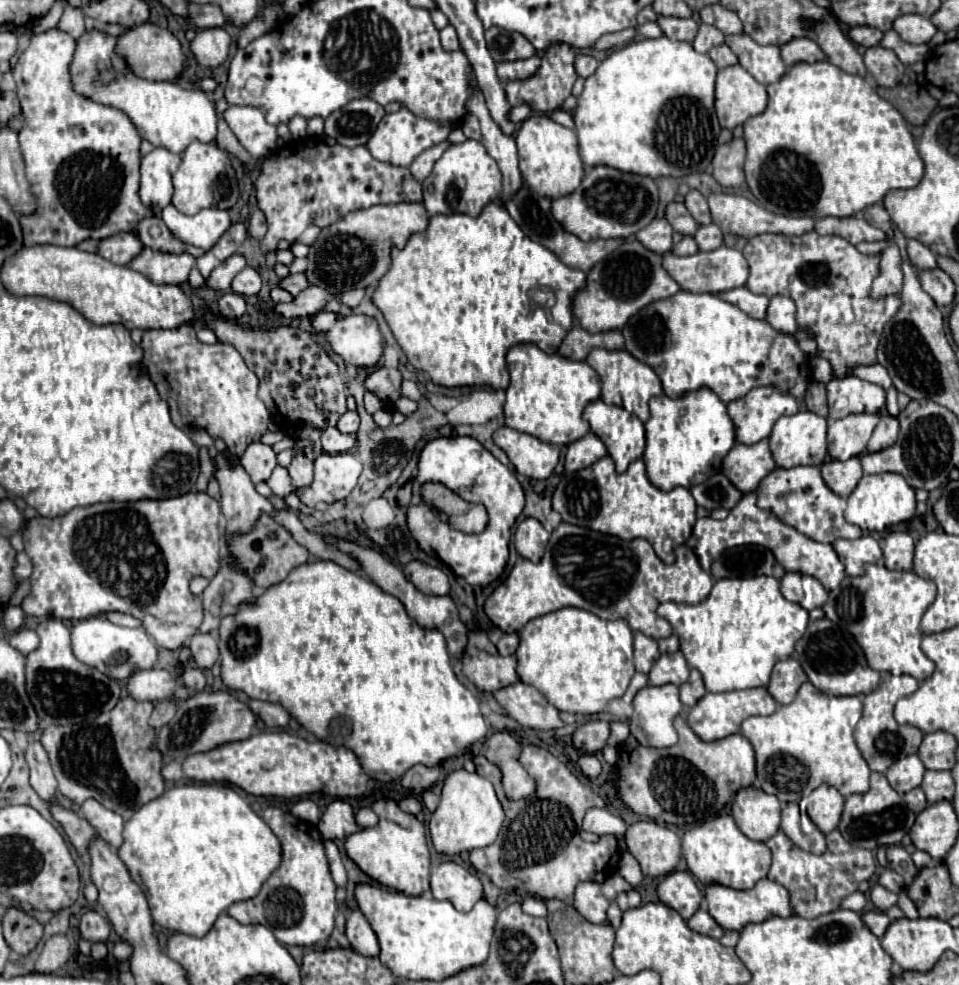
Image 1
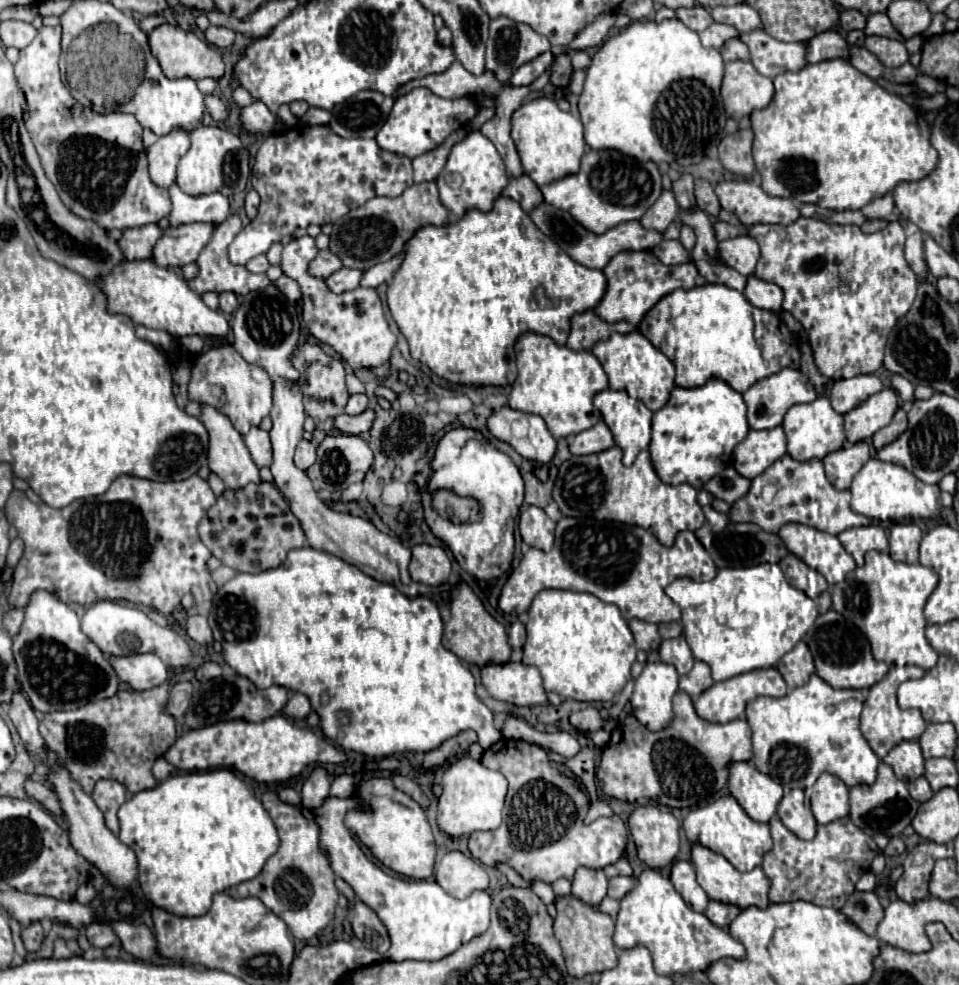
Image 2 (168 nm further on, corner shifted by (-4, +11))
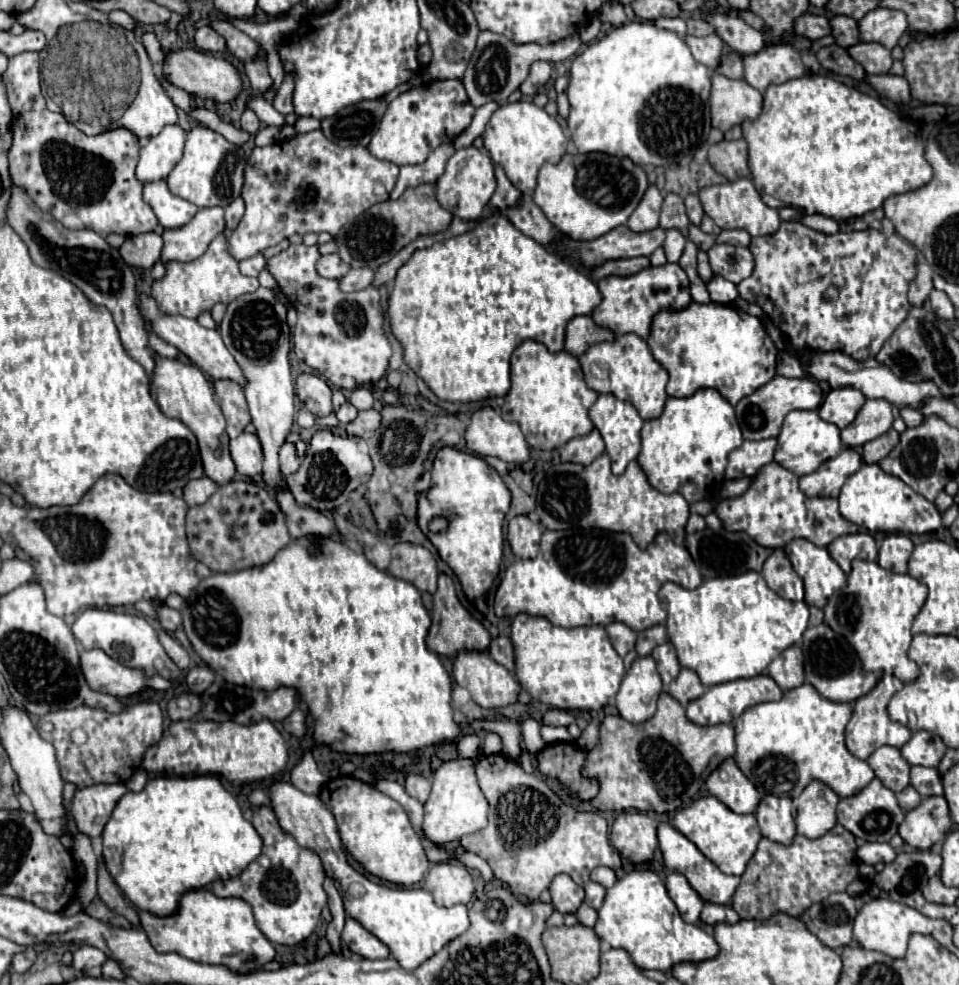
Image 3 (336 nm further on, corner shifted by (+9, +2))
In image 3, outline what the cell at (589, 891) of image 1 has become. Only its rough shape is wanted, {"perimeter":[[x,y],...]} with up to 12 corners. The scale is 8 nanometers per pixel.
{"perimeter":[[557,875],[551,903],[557,911],[575,913],[583,903],[583,887]]}

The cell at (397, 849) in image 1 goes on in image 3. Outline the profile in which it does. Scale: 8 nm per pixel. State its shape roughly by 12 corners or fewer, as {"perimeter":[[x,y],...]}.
{"perimeter":[[355,777],[321,797],[343,847],[375,877],[429,869],[407,811]]}

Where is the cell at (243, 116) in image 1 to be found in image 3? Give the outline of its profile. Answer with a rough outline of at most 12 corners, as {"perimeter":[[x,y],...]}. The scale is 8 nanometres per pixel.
{"perimeter":[[251,109],[241,115],[241,129],[255,135],[261,121]]}

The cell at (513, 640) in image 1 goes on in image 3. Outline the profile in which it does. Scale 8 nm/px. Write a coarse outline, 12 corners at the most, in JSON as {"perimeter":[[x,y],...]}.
{"perimeter":[[507,635],[489,645],[493,661],[515,673],[513,645]]}

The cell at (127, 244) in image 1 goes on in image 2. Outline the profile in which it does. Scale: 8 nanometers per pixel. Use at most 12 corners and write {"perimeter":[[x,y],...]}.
{"perimeter":[[126,228],[118,240],[126,260],[146,260],[162,230]]}

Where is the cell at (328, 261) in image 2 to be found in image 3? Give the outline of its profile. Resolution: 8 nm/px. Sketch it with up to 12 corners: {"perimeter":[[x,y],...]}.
{"perimeter":[[323,255],[319,275],[341,279],[351,267],[339,255]]}

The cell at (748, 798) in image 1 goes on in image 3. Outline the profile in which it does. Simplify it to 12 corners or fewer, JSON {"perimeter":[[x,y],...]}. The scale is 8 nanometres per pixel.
{"perimeter":[[725,759],[705,781],[735,813],[755,813],[761,795]]}

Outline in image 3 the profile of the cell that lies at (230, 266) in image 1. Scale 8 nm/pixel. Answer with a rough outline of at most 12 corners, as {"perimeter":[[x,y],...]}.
{"perimeter":[[321,131],[255,147],[237,261],[387,201],[395,163]]}

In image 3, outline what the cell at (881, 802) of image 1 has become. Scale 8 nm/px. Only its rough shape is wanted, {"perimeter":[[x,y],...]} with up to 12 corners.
{"perimeter":[[879,779],[841,799],[837,821],[863,841],[891,841],[905,811]]}

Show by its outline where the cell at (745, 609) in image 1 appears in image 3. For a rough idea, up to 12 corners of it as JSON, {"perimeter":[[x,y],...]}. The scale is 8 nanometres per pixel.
{"perimeter":[[763,575],[663,583],[667,633],[703,685],[761,675],[809,607]]}

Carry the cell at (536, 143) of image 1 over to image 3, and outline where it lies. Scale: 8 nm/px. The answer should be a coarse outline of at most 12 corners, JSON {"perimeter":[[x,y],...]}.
{"perimeter":[[531,101],[499,105],[483,147],[521,193],[567,153],[561,125]]}

